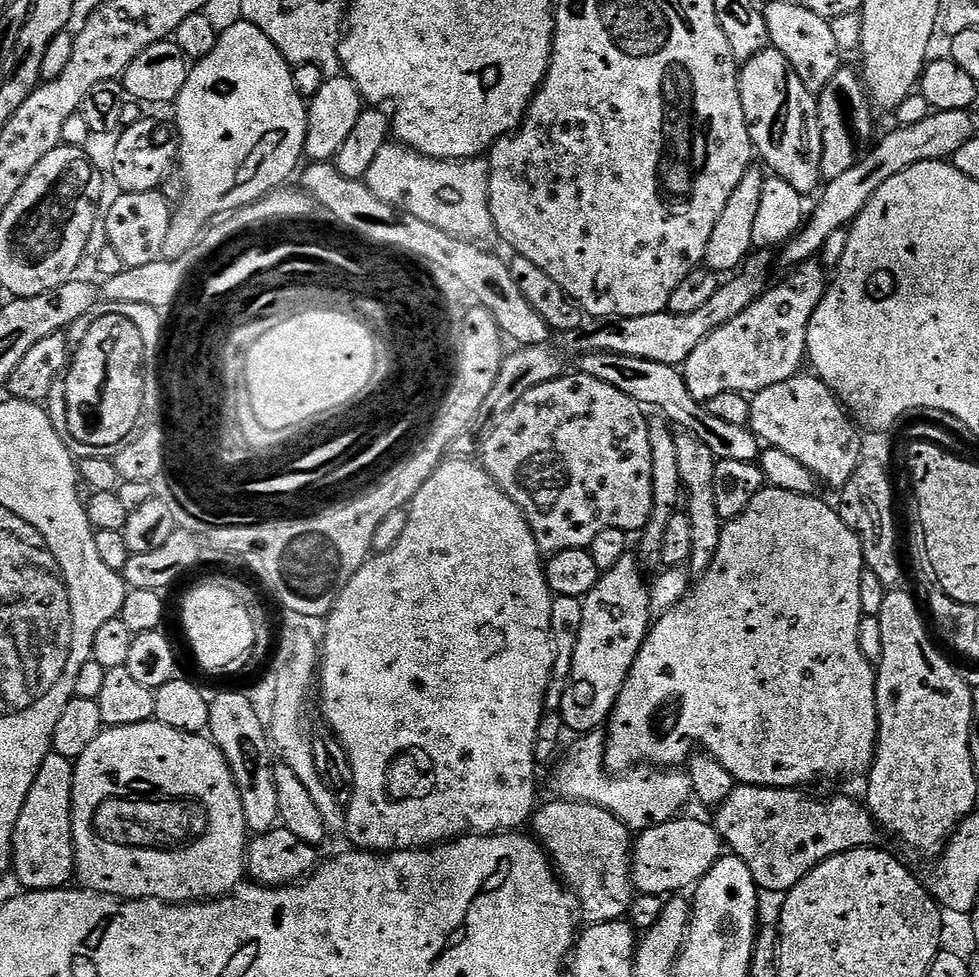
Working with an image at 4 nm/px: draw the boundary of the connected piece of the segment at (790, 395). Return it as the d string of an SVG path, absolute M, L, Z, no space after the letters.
M815 374L804 375L791 376L786 378L786 382L774 382L774 386L766 386L761 392L755 393L750 400L747 427L756 439L767 447L782 450L790 454L790 458L802 462L802 466L813 472L821 485L829 484L833 490L839 490L846 486L846 482L850 482L854 470L858 470L862 463L862 457L865 455L864 444L860 441L862 432L844 405L830 390L830 386L826 386L826 382L822 382Z

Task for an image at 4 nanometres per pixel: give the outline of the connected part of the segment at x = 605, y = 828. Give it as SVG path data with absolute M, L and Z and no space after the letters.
M552 798L534 813L535 839L544 846L561 881L572 893L585 925L625 919L634 899L633 833L614 814L577 800Z

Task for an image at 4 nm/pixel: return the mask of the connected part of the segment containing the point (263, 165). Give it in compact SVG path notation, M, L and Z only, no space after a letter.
M243 18L237 21L217 35L214 50L210 50L206 58L189 67L186 86L182 86L182 94L178 94L174 105L178 169L184 175L185 194L172 214L172 236L184 236L180 238L192 242L199 241L205 229L217 218L287 185L291 181L288 179L297 175L300 160L305 159L308 106L305 97L300 96L294 86L293 65L280 53L278 46L258 30L258 26Z

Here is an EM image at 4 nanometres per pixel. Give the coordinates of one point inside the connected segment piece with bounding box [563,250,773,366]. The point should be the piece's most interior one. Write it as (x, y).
(666, 337)

